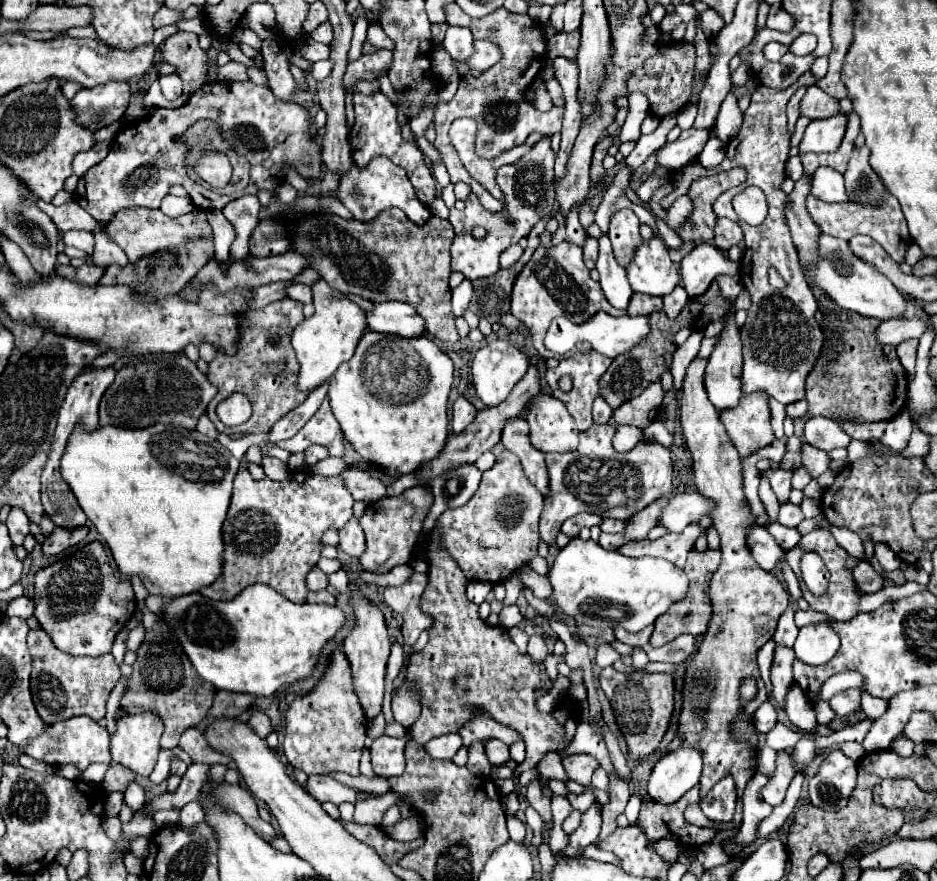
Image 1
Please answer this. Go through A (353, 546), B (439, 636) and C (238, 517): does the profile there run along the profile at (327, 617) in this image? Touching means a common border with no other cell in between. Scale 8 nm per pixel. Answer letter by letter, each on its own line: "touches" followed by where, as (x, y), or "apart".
A: apart
B: apart
C: touches (251, 585)

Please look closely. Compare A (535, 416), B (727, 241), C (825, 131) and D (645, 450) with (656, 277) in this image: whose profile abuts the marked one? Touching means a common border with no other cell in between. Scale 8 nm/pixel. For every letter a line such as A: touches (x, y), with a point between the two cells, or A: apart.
A: apart
B: apart
C: apart
D: apart

